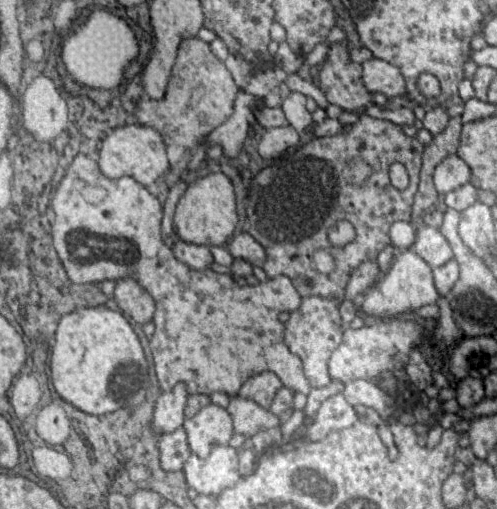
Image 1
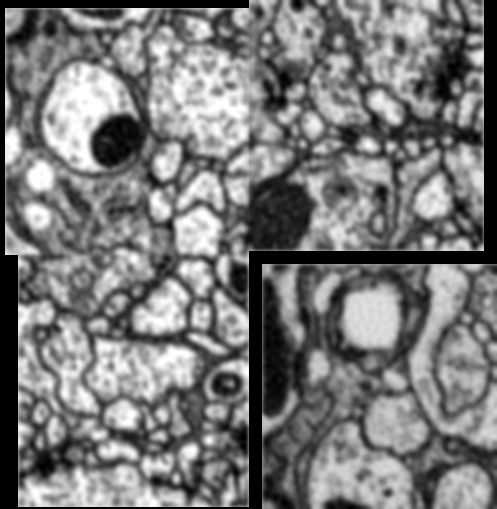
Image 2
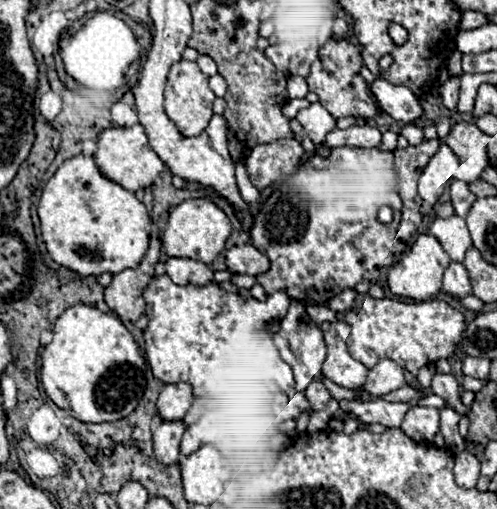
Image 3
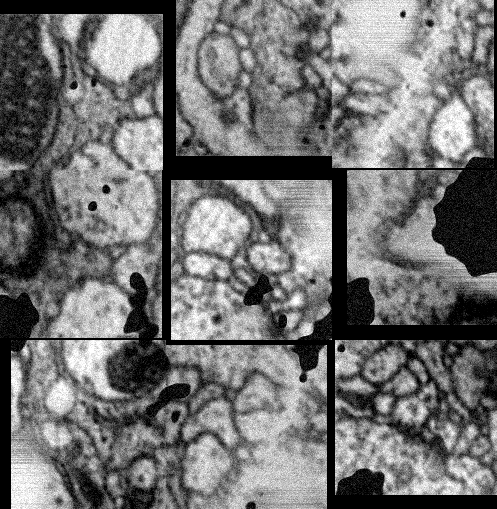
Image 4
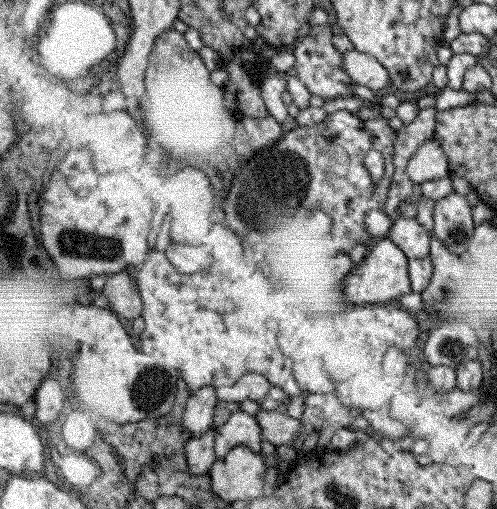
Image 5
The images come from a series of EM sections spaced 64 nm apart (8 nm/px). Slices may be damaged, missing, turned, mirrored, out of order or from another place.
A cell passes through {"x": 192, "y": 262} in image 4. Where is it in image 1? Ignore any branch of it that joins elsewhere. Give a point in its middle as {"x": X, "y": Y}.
{"x": 199, "y": 258}

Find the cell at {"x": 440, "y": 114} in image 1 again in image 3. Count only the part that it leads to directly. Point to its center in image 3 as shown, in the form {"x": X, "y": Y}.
{"x": 415, "y": 134}

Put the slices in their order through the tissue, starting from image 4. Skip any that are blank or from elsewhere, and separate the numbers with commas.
4, 3, 2, 5, 1

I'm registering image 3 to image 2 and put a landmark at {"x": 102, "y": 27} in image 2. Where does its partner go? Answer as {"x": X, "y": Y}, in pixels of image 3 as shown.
{"x": 96, "y": 276}

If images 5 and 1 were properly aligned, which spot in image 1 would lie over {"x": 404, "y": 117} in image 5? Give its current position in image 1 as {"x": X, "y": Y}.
{"x": 428, "y": 127}

